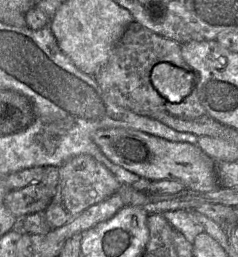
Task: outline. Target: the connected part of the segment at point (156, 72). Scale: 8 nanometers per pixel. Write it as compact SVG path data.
M160 62L152 68L150 80L161 96L172 103L182 101L195 87L193 72L167 62Z

